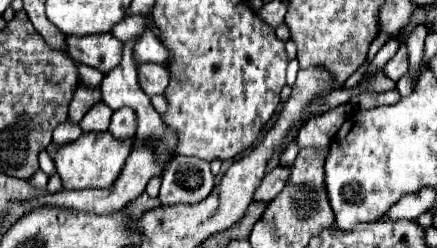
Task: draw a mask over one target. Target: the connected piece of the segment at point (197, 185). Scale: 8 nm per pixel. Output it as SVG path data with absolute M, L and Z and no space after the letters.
M176 156L162 176L162 204L198 204L214 190L216 178L210 172L210 162L196 156Z

